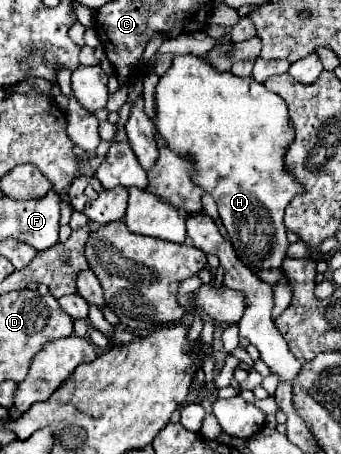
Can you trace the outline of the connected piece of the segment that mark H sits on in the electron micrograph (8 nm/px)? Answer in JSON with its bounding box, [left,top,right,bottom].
[154,55,304,271]

